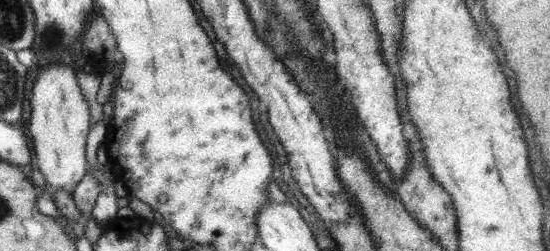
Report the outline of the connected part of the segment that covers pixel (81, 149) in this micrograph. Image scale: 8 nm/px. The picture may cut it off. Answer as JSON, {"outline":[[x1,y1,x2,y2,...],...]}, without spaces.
{"outline":[[63,62,43,65,42,70,37,73,29,103,31,104,31,118,27,125,27,131,33,141,33,153,35,153,33,165,45,176,44,188,51,195,59,190,68,191,71,194,72,189,87,175,86,139,91,127,89,106,79,88,73,65,67,66]]}

